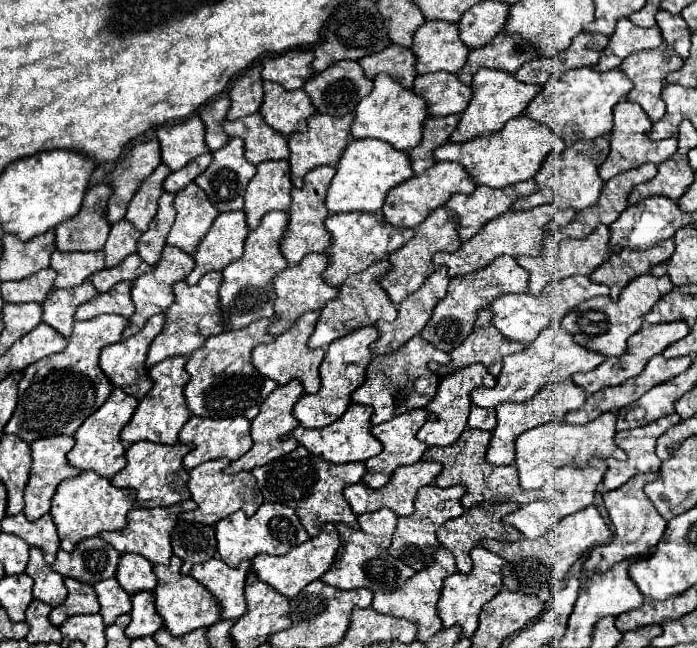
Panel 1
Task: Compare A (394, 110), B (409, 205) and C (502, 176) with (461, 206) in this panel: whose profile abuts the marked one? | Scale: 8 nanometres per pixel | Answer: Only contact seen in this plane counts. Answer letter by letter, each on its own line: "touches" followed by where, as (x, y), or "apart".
A: apart
B: touches (460, 193)
C: touches (505, 186)

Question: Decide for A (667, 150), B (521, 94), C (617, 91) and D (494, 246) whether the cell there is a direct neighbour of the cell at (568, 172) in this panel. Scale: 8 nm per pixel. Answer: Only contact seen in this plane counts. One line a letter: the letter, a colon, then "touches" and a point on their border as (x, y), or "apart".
A: touches (604, 161)
B: apart
C: touches (588, 139)
D: touches (563, 208)

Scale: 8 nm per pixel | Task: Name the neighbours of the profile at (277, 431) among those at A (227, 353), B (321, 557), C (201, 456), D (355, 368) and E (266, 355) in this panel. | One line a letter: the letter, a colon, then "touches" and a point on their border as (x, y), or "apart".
A: touches (262, 402)
B: apart
C: touches (250, 447)
D: touches (292, 410)
E: touches (294, 379)

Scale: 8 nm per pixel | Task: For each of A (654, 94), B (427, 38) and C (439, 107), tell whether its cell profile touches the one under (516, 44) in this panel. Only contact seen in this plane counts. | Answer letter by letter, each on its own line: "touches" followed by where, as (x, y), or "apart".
A: apart
B: touches (465, 62)
C: touches (462, 81)

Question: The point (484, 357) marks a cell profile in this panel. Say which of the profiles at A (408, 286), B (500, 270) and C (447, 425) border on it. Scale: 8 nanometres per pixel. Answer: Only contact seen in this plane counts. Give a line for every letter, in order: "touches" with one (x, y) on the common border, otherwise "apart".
A: apart
B: touches (472, 329)
C: touches (468, 366)

